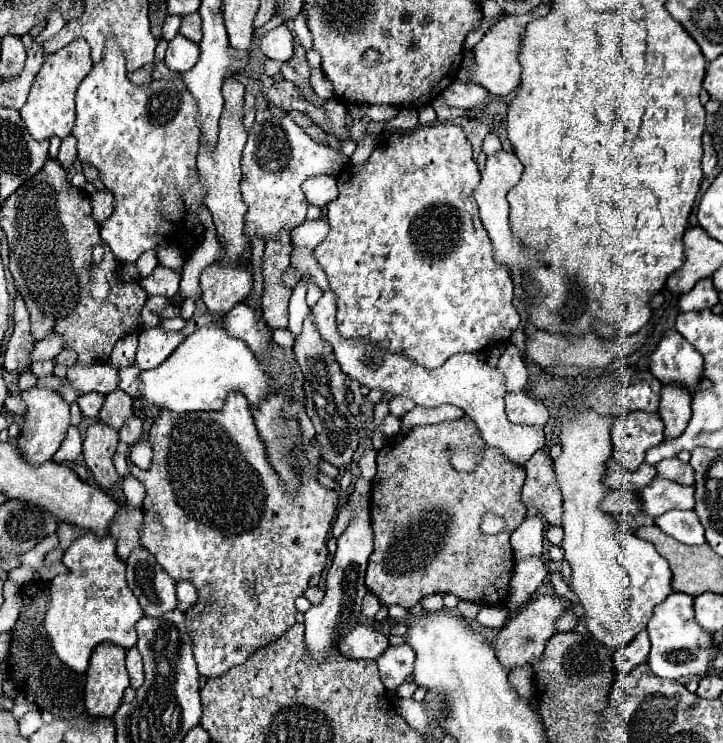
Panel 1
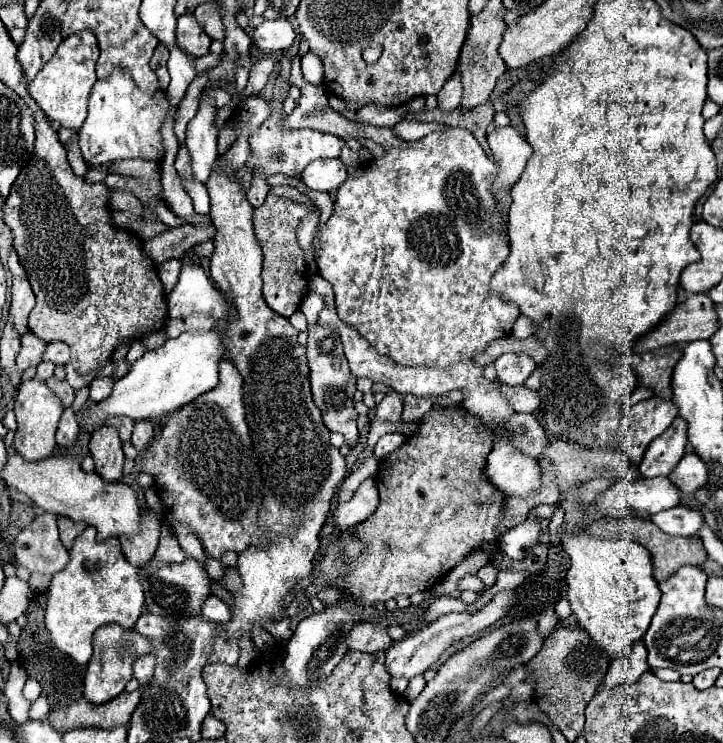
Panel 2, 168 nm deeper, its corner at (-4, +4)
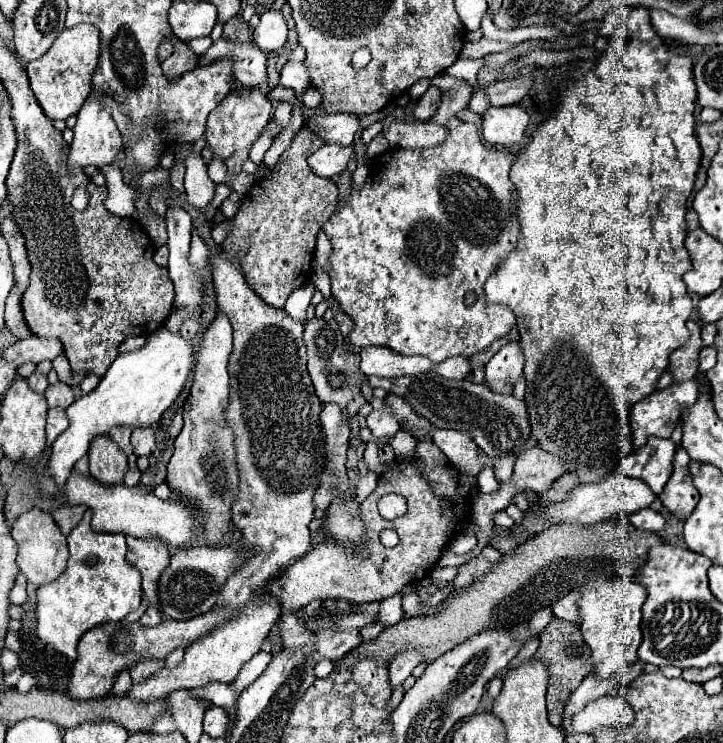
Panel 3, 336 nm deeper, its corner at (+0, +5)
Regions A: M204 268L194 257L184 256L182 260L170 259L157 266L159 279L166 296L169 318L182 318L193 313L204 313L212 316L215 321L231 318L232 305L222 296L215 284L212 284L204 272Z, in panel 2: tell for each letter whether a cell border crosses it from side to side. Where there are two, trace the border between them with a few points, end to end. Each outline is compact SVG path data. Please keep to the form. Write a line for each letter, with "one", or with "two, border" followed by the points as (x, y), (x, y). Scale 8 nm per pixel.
A: two, border (181, 260), (179, 276), (173, 289), (166, 297)

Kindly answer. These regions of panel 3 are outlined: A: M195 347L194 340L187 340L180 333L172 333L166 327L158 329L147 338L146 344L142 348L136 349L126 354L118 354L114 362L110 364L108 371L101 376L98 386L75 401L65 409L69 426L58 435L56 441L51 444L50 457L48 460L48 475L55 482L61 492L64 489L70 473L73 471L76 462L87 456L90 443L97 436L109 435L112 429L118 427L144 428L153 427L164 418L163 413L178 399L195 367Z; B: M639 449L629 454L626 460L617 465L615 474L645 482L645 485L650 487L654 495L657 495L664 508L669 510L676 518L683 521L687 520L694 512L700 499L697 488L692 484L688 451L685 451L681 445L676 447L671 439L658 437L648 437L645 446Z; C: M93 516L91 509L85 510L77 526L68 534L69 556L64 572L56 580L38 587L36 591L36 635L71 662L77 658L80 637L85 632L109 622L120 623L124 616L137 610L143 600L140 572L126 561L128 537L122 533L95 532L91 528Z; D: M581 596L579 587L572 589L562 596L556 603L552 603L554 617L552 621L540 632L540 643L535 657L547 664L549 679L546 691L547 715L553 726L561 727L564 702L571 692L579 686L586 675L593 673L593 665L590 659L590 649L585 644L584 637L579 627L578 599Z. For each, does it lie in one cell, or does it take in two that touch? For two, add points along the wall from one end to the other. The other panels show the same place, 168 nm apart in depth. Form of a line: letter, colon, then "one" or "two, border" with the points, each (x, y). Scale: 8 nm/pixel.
A: one
B: two, border (676, 447), (671, 459), (671, 473), (662, 491), (657, 495)
C: one
D: two, border (554, 615), (566, 620), (578, 623)

